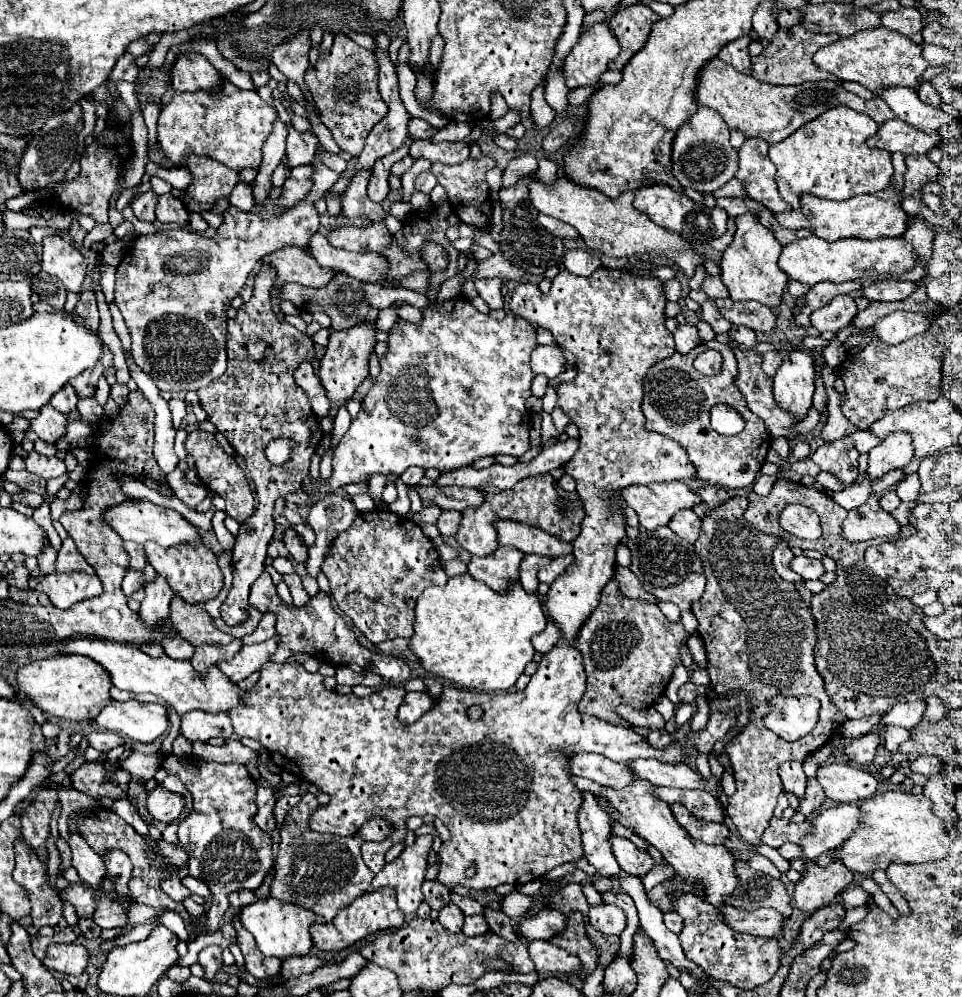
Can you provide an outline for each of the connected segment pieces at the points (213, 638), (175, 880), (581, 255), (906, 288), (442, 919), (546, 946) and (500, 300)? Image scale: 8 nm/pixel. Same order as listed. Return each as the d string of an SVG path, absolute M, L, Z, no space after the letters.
M174 594L170 604L170 624L176 626L178 634L188 640L192 646L214 644L226 646L234 638L226 632L220 632L212 626L212 618L198 606L186 602L180 594Z
M172 874L172 878L168 878L168 882L164 882L164 892L172 898L172 900L176 900L176 902L184 902L184 898L190 898L192 896L192 892L180 882L180 878L178 878L178 874Z
M572 248L564 254L564 266L570 274L590 276L602 264L600 264L600 258L598 258L596 252L586 252L586 250L580 250L580 248Z
M880 280L876 284L864 286L862 294L870 302L896 302L906 300L918 286L914 282L902 282L902 280Z
M450 902L448 906L444 906L444 908L440 910L438 922L440 922L448 932L460 932L460 930L462 930L462 922L464 922L464 914L460 914L460 908Z
M532 940L528 944L528 952L538 974L574 974L576 970L580 970L580 962L576 962L576 956L560 950L558 946L552 946L550 942Z
M486 278L486 280L476 280L476 290L480 298L486 300L486 304L492 310L500 310L504 306L504 296L500 292L502 280L500 278Z

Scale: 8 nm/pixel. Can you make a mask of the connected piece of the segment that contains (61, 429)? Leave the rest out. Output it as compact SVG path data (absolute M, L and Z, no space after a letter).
M44 406L40 410L40 416L32 420L30 428L38 434L44 442L58 442L66 436L66 416L58 410L52 410L52 406Z

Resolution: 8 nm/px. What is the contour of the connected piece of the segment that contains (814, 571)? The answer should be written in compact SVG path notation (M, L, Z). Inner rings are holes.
M796 556L792 560L792 570L800 574L804 580L820 580L826 572L820 560L810 560L806 556Z

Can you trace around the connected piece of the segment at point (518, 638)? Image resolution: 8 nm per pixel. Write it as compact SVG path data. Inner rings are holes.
M466 572L448 578L444 586L430 586L418 596L410 650L418 654L422 666L436 678L452 680L476 692L500 692L512 688L518 676L524 672L526 664L534 660L536 650L532 646L532 636L540 634L546 624L548 616L536 592L526 592L520 582L512 582L512 586L508 586L506 590L496 592Z

